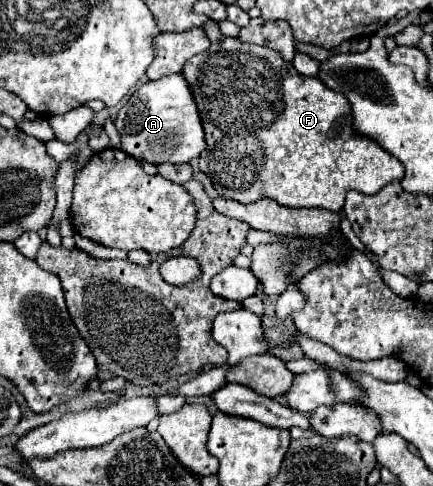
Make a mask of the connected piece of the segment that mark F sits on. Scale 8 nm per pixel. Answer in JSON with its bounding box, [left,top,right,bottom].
[183,21,403,211]

